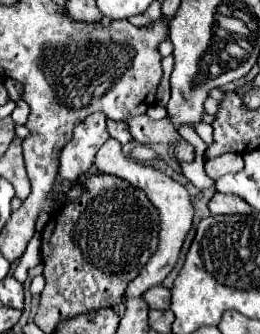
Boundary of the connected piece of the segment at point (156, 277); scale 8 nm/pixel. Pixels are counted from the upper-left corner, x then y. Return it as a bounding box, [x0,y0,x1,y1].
[94,139,194,297]

